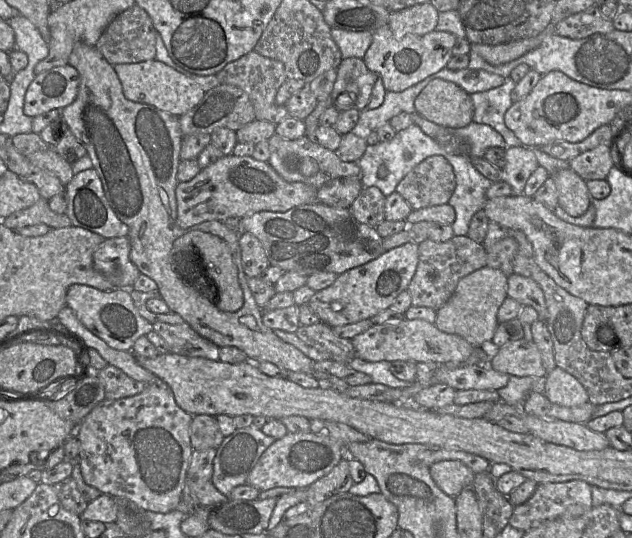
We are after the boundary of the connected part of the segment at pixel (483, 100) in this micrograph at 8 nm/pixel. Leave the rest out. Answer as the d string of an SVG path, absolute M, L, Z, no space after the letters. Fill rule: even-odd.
M511 78L505 79L499 87L470 94L474 106L473 121L491 126L502 135L508 147L520 147L523 146L521 141L504 122L504 115L513 104L511 92L516 85Z

